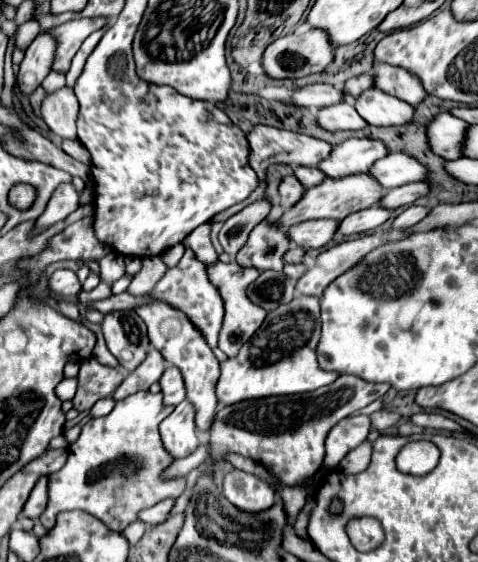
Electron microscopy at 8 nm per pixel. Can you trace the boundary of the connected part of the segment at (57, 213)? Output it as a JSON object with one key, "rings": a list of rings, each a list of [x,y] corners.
{"rings":[[[64,184],[64,186],[58,186],[46,206],[46,210],[36,218],[34,222],[34,228],[32,228],[32,234],[38,236],[42,230],[46,230],[48,226],[64,220],[70,212],[74,212],[78,206],[78,192],[72,184]]]}

